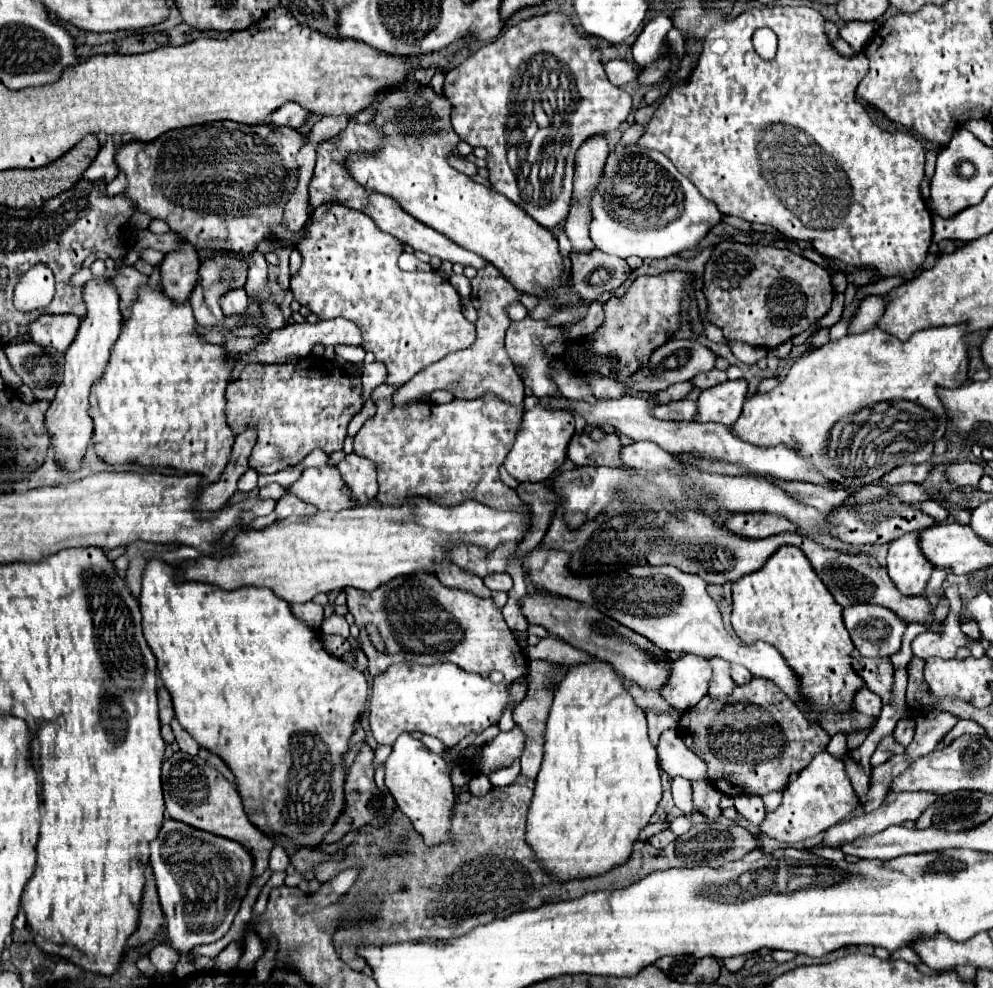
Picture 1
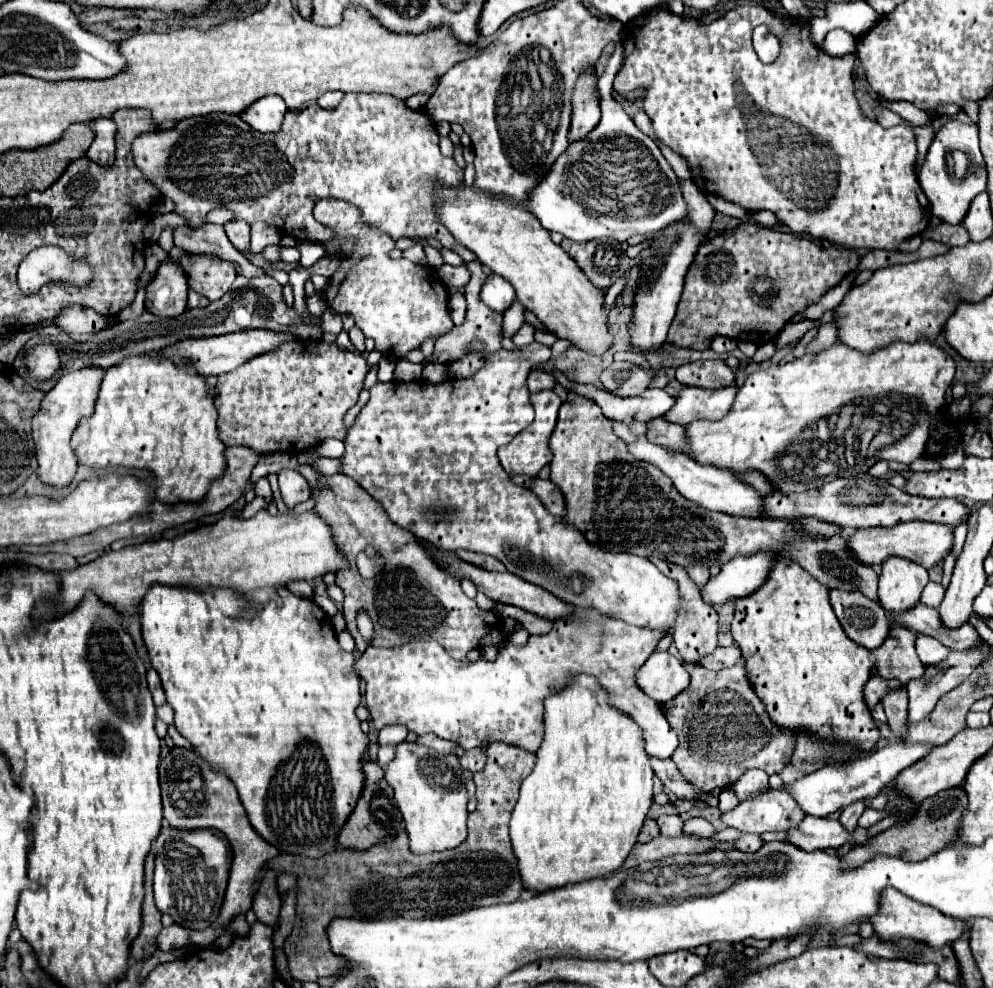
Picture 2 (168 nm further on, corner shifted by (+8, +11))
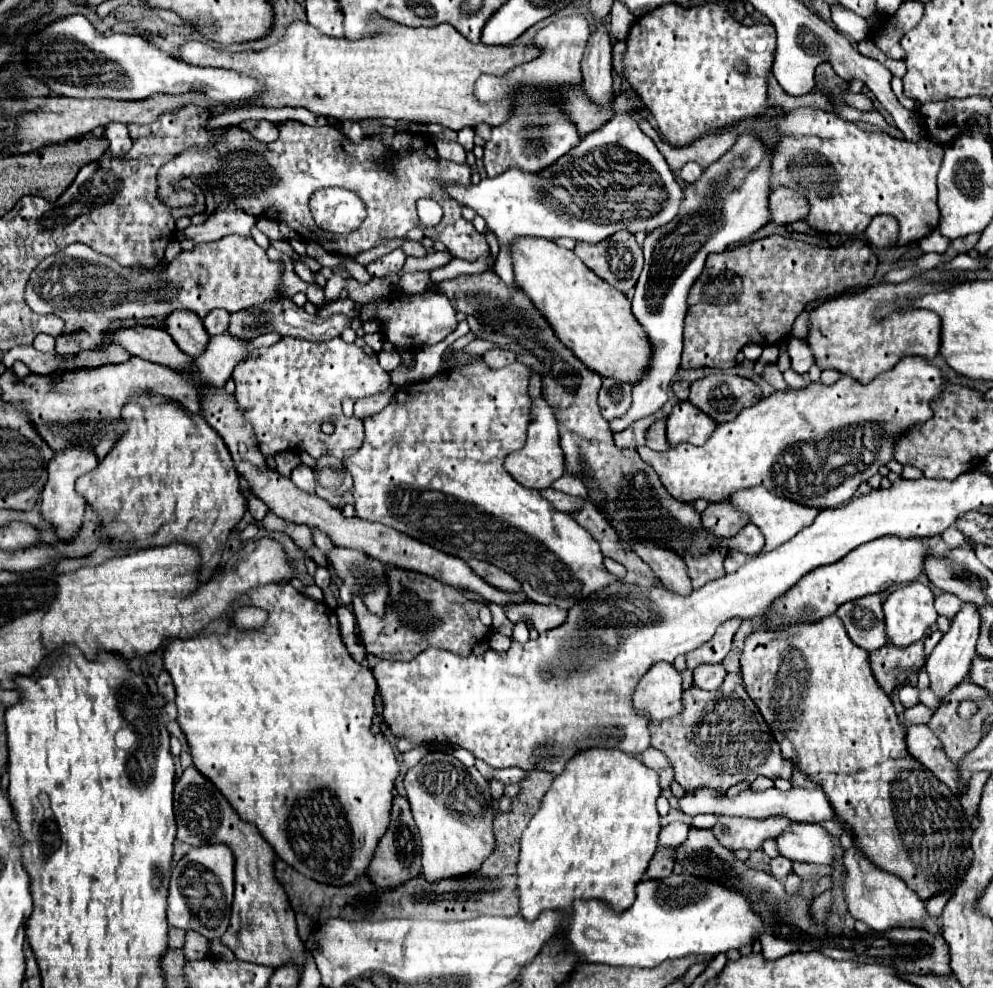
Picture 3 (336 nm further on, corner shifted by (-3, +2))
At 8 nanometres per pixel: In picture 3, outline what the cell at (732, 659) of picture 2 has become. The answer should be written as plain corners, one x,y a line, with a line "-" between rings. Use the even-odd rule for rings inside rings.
701,664
693,670
693,684
703,690
717,690
727,676
723,664

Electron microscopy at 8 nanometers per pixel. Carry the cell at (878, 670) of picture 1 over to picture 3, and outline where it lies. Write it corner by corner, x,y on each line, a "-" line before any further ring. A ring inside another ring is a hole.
907,724
905,732
909,754
927,770
931,770
935,778
939,778
951,790
955,790
955,778
951,778
953,762
945,758
943,746
939,746
939,738
935,738
935,734
931,734
931,730
925,724

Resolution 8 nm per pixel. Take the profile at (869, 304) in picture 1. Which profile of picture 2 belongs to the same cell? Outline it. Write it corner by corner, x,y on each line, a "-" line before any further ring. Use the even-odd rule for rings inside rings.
832,323
822,325
816,333
816,337
806,345
806,353
820,353
836,343
836,327

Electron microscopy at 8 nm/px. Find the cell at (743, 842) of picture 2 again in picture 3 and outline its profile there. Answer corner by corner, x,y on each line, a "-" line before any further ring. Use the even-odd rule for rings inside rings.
777,856
771,860
769,864
769,872
771,876
775,876
777,880
785,880
785,876
792,870
792,861
789,858
783,858
783,856

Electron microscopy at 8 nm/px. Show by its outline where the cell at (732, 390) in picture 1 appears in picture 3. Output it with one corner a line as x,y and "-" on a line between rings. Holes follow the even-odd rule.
681,402
673,408
667,420
667,440
671,446
691,442
695,446
701,446
711,438
715,432
717,422
709,418
705,412
701,412
697,406
691,406
691,402

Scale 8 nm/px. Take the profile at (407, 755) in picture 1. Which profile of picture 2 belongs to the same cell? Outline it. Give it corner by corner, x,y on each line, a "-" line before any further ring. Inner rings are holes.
402,741
398,743
396,759
384,771
388,785
394,789
394,799
400,807
404,829
408,833
408,843
412,853
432,853
458,847
466,837
468,819
468,793
466,787
458,787
462,767
456,755
442,755
418,743

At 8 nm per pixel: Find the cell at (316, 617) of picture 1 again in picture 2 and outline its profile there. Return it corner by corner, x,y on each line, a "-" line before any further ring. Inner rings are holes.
292,581
292,585
286,585
294,595
298,597
306,597
306,599
312,599
312,585
308,581

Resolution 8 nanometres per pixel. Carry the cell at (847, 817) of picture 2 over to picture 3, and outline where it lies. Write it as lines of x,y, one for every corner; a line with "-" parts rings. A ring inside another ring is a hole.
853,846
853,848
845,850
843,864
845,864
845,872
847,872
845,882
843,882
845,900
847,900
849,912
855,920
865,922
875,932
907,928
911,924
921,924
921,928
927,930
929,934
937,934
941,930
937,926
935,918
927,912
925,902
899,876
893,876
893,874
883,872
877,866
873,866
873,862
863,854
861,848
-
875,870
879,870
879,874
875,874

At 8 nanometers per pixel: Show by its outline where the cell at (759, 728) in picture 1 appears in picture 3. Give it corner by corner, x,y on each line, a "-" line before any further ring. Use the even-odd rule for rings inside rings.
727,674
717,690
691,686
683,692
685,710
679,716
651,722
651,746
663,750
675,766
675,780
687,794
699,788
709,788
725,794
727,788
757,776
771,780
791,778
793,762
779,754
779,744
773,738
759,708
749,698
741,674

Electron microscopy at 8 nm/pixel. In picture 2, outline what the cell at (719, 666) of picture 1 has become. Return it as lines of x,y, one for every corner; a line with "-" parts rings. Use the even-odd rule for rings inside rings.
650,559
666,577
672,577
678,581
678,589
680,589
680,597
682,597
682,603
680,603
680,613
678,613
678,619
676,619
676,625
674,625
674,645
680,653
680,657
686,661
686,663
698,663
700,657
704,657
706,653
712,653
716,647
718,647
718,613
714,611
712,605
706,605
700,597
700,589
690,581
688,573
684,567
680,565
672,565
668,561
660,561
660,559

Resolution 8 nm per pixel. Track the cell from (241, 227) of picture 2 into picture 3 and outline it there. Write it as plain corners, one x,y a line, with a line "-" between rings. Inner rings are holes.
219,206
213,216
209,216
199,226
187,226
185,230
177,232
177,238
191,238
193,244
201,242
213,242
221,240
223,236
237,234
243,238
251,238
251,226
255,224
255,218
249,214
243,214
241,210
235,210
235,206

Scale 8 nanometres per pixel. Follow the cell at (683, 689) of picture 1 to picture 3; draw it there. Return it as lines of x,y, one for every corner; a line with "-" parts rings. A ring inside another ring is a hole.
657,662
643,676
635,690
635,706
653,720
663,720
683,712
683,678
669,662

